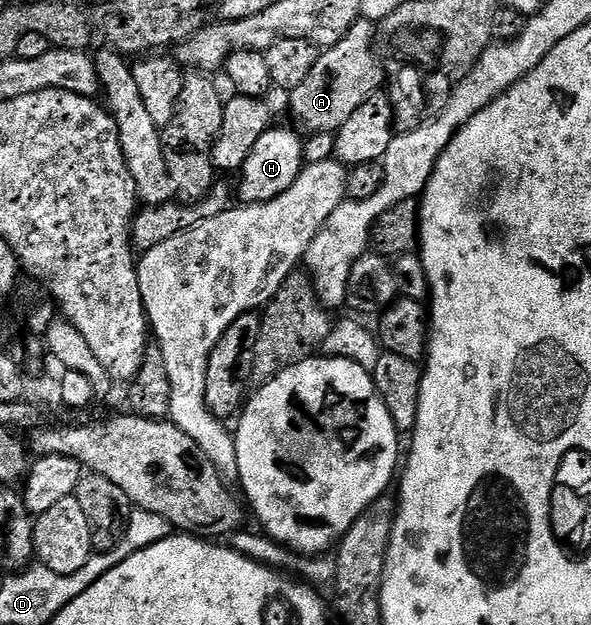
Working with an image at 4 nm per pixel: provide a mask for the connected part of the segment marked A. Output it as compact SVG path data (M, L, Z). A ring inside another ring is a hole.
M358 19L343 40L318 56L311 75L307 75L299 87L291 90L288 94L289 109L294 119L306 129L306 134L336 134L343 123L347 123L347 119L351 119L351 115L355 115L355 111L367 103L369 96L382 88L386 77L382 58L375 48L374 22Z

